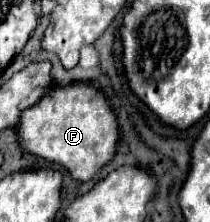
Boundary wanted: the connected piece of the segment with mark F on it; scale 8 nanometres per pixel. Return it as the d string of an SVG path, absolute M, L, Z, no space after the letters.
M74 82L48 90L38 104L26 108L20 114L16 138L26 152L64 166L76 182L88 182L112 160L118 146L118 124L108 100L94 86Z

